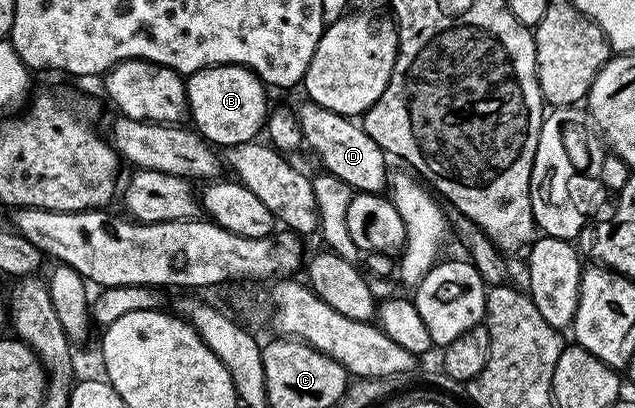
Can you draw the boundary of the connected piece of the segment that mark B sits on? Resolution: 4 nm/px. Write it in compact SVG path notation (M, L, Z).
M234 63L205 67L185 76L185 81L189 118L194 118L193 126L207 143L225 149L259 138L268 116L268 87L249 67L238 67Z

